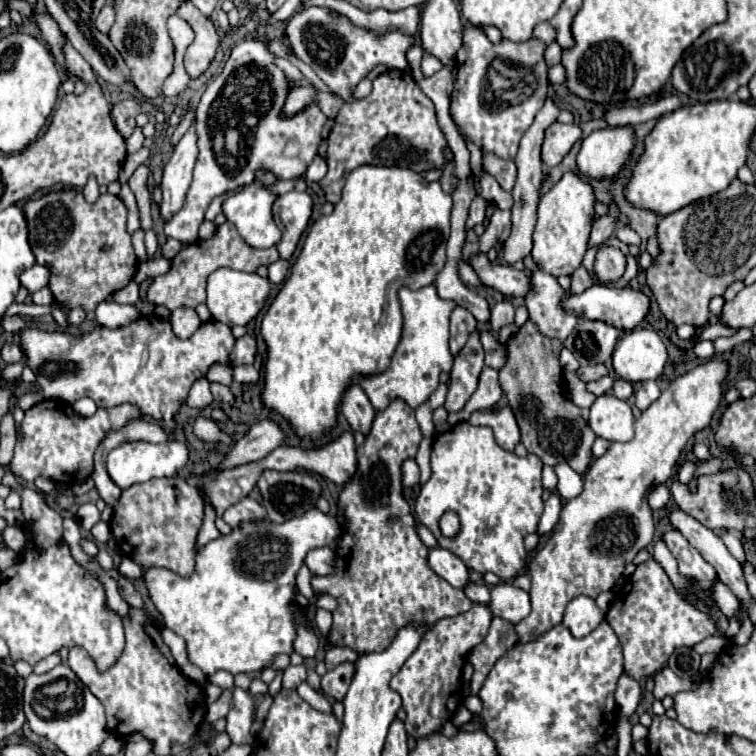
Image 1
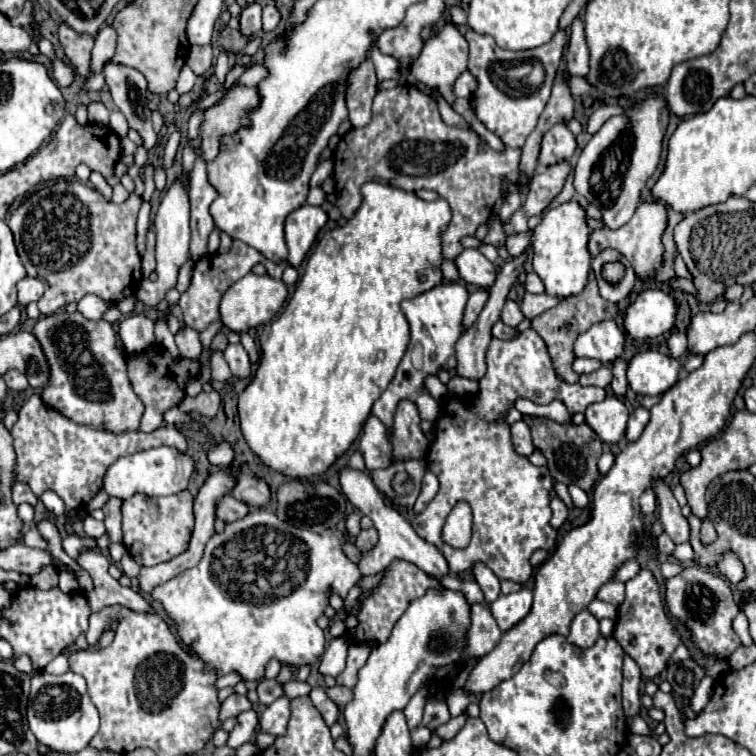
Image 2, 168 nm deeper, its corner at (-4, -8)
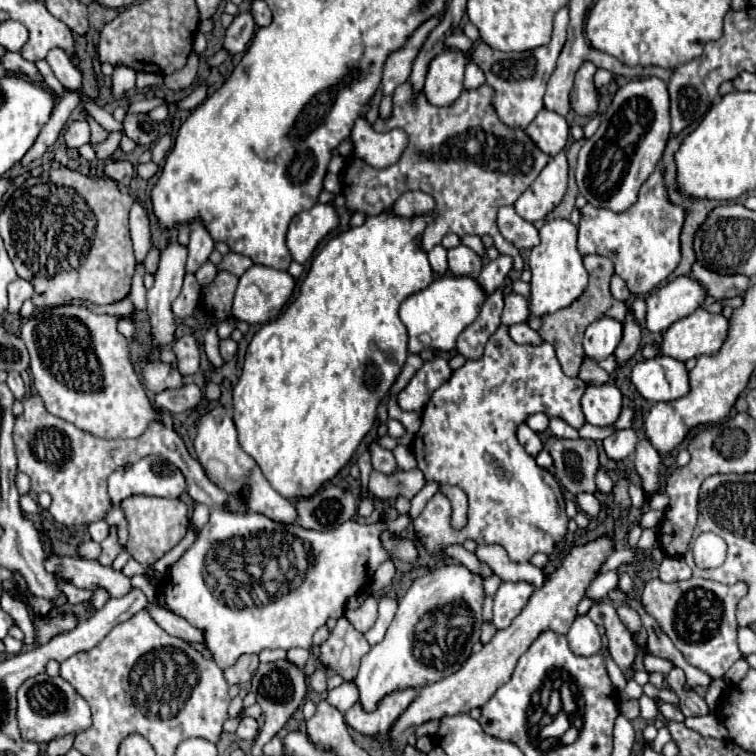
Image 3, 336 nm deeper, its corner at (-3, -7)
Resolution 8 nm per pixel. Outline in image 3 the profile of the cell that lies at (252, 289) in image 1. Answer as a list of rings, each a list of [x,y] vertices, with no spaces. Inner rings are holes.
[[[253,265],[239,277],[239,285],[233,297],[233,305],[231,305],[231,317],[245,323],[267,323],[281,313],[293,289],[295,289],[295,281],[287,271],[275,271],[271,267]]]

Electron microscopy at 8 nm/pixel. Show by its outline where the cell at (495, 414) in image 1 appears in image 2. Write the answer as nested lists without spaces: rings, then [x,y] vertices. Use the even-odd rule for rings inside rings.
[[[524,420],[512,424],[512,442],[518,454],[522,456],[530,456],[534,452],[534,444],[532,444],[532,436],[530,436],[530,428]]]

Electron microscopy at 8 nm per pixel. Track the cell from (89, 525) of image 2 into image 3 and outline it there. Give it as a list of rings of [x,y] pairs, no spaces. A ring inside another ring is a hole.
[[[95,521],[95,523],[91,523],[89,527],[87,527],[87,531],[89,531],[89,535],[91,535],[91,539],[93,541],[103,541],[105,537],[107,537],[107,529],[109,529],[109,525],[105,523],[105,521]]]

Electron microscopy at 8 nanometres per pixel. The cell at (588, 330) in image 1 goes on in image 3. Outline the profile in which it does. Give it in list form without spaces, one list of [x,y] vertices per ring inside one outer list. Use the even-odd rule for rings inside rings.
[[[601,317],[593,321],[583,337],[583,349],[585,355],[591,359],[605,359],[613,355],[615,347],[621,343],[623,337],[623,325],[617,319]]]

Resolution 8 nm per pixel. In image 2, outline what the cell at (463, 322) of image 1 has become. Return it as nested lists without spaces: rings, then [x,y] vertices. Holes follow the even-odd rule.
[[[480,288],[480,290],[474,290],[474,292],[470,294],[470,300],[468,300],[466,310],[464,310],[464,328],[472,326],[472,324],[476,322],[478,314],[482,312],[482,308],[484,308],[484,304],[486,304],[486,300],[488,300],[488,290],[490,290],[490,288]]]

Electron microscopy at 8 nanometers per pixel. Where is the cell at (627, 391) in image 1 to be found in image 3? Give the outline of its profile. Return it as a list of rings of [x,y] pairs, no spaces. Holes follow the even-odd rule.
[[[629,311],[625,323],[623,323],[623,339],[619,343],[619,347],[615,349],[615,359],[617,359],[617,367],[625,367],[627,361],[637,353],[639,349],[639,341],[641,341],[641,329],[639,325],[633,321],[633,313]]]

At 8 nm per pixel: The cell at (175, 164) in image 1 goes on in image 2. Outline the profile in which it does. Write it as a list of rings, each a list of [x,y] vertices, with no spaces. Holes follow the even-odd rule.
[[[182,178],[176,180],[176,184],[168,190],[164,196],[156,216],[154,216],[154,230],[156,230],[156,274],[158,278],[154,282],[144,280],[136,292],[136,298],[144,302],[146,306],[158,306],[170,288],[176,286],[178,270],[182,264],[190,258],[188,246],[190,246],[190,202],[188,192],[182,188]]]

